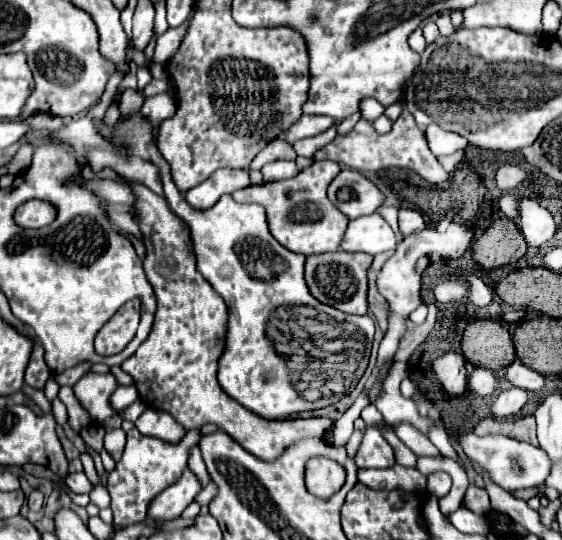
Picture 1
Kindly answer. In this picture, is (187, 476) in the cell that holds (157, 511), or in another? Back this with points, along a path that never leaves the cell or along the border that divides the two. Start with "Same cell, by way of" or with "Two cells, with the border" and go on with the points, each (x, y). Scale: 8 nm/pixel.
Same cell, by way of (176, 496)

